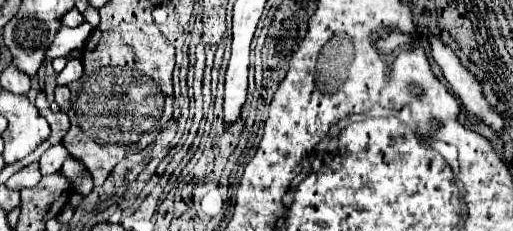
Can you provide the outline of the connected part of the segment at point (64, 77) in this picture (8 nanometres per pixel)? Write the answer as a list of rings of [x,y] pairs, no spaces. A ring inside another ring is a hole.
[[[69,60],[67,66],[63,68],[63,72],[57,74],[57,84],[59,86],[67,86],[69,82],[73,80],[79,80],[83,74],[83,66],[81,66],[81,60]]]

